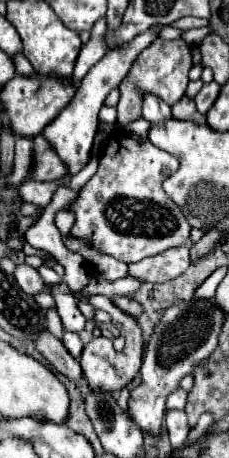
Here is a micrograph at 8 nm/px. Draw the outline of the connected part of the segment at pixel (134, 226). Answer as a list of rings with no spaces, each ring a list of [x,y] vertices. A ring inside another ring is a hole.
[[[113,132],[107,138],[95,176],[79,190],[79,198],[71,206],[77,216],[71,234],[91,238],[93,248],[115,256],[125,264],[139,262],[147,256],[157,256],[175,246],[183,246],[189,242],[191,224],[181,208],[171,202],[167,194],[163,194],[162,188],[163,180],[178,168],[179,161],[175,156],[151,142],[135,140],[123,132]]]

